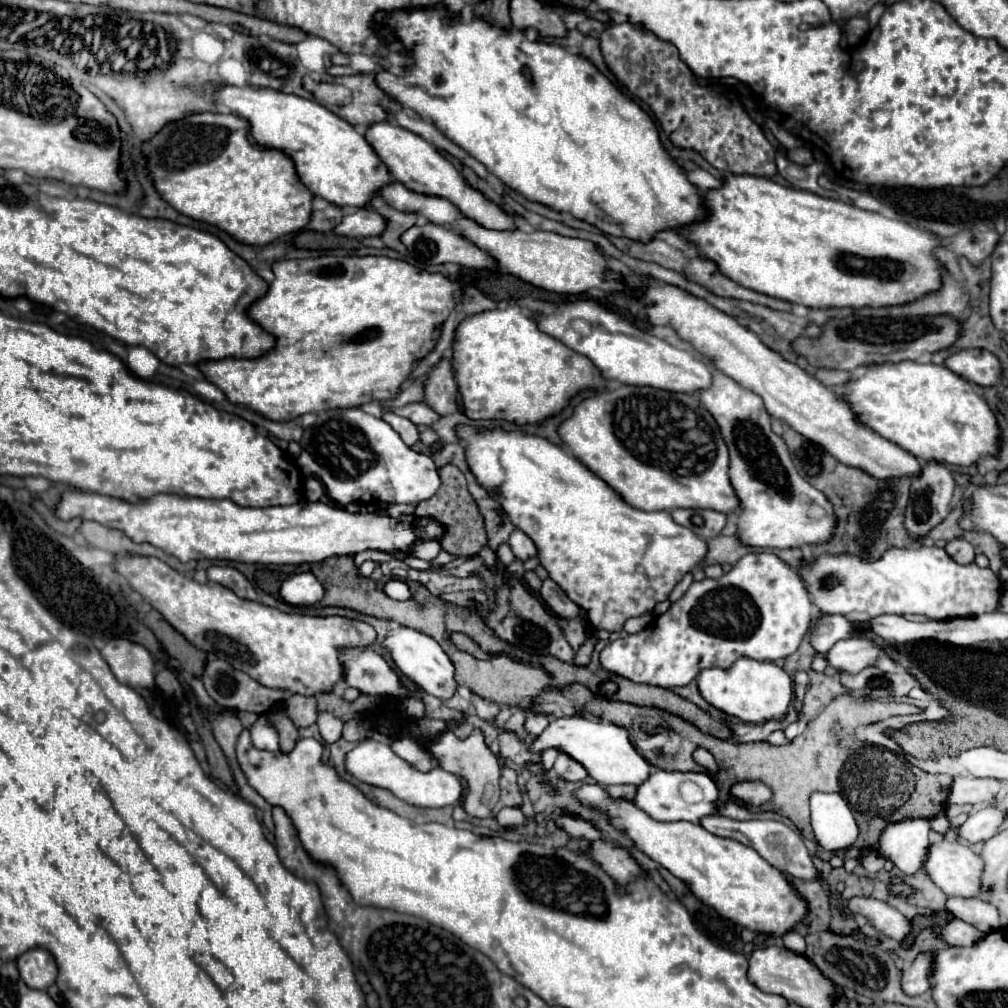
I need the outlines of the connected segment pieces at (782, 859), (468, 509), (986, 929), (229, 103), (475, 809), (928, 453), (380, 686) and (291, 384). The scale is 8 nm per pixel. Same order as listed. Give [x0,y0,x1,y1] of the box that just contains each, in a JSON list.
[[701,817,817,879],[415,465,485,557],[947,897,1001,933],[213,87,391,207],[431,729,501,819],[843,361,1003,467],[341,647,409,697],[199,255,463,421]]

